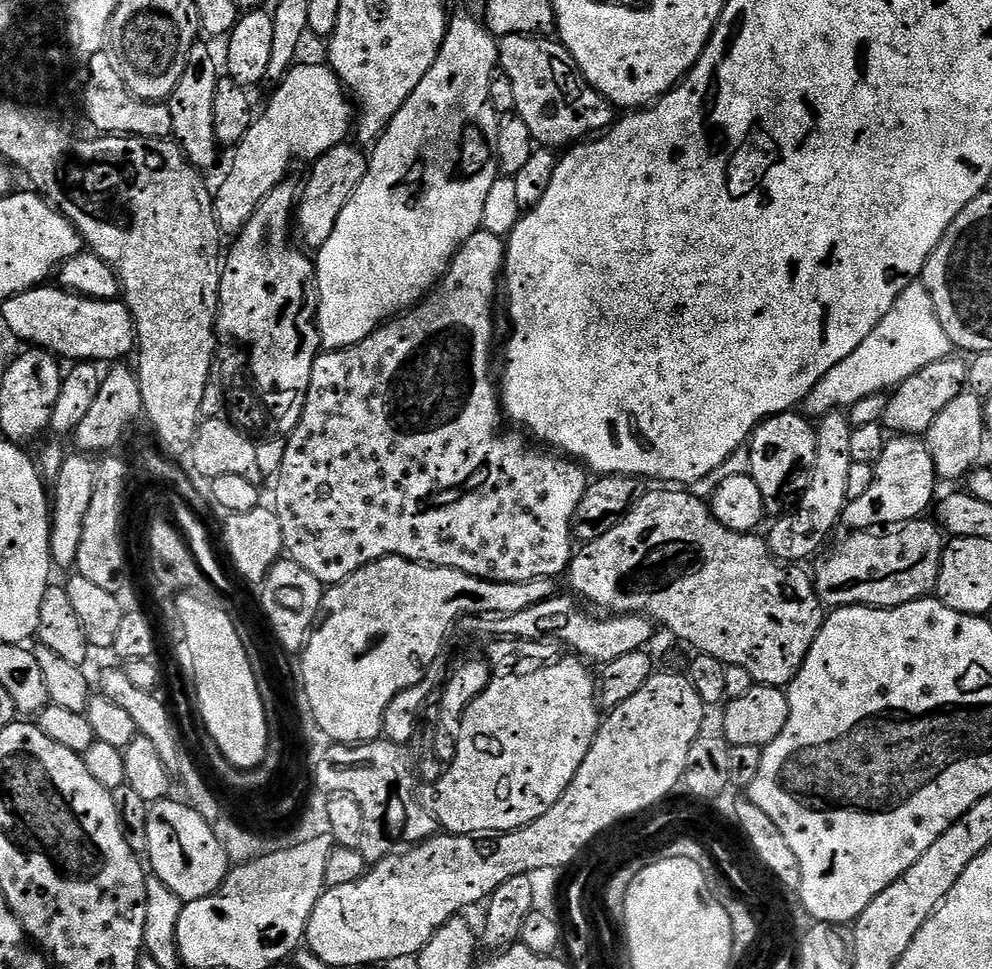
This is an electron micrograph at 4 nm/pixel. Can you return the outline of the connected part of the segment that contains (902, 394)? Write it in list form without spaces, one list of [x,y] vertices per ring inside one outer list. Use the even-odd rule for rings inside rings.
[[[953,354],[938,362],[930,362],[930,366],[922,366],[918,374],[910,374],[906,382],[896,385],[894,391],[888,396],[886,414],[882,421],[889,433],[897,436],[919,437],[928,433],[934,418],[938,418],[938,414],[942,414],[942,410],[950,401],[958,398],[958,394],[965,391],[969,361],[959,360],[958,356]]]

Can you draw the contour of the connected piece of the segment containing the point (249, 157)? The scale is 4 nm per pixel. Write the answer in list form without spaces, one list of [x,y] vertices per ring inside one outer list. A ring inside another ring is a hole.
[[[297,62],[275,88],[276,93],[264,113],[253,119],[242,142],[235,145],[233,152],[236,153],[232,156],[228,177],[221,182],[220,189],[215,189],[216,224],[221,233],[241,232],[262,198],[285,183],[287,176],[284,175],[291,170],[295,160],[315,162],[334,150],[334,146],[345,143],[353,131],[353,101],[327,63]]]

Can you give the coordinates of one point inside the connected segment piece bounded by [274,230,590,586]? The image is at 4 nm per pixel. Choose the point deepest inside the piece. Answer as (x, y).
(399, 452)

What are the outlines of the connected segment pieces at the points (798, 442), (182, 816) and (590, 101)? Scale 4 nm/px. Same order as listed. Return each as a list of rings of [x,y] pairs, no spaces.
[[[799,411],[780,412],[756,425],[750,437],[750,451],[750,475],[754,482],[758,482],[758,490],[762,490],[765,509],[780,508],[787,502],[788,496],[799,497],[812,480],[816,461],[816,428],[813,421]]]
[[[173,798],[156,801],[146,818],[146,853],[151,875],[156,876],[180,901],[206,898],[217,892],[228,877],[230,861],[215,838],[213,825],[195,812],[188,802],[179,804]]]
[[[501,36],[498,64],[514,86],[514,112],[526,122],[533,141],[553,150],[567,150],[614,123],[614,106],[580,73],[580,68],[563,44],[552,38]]]

